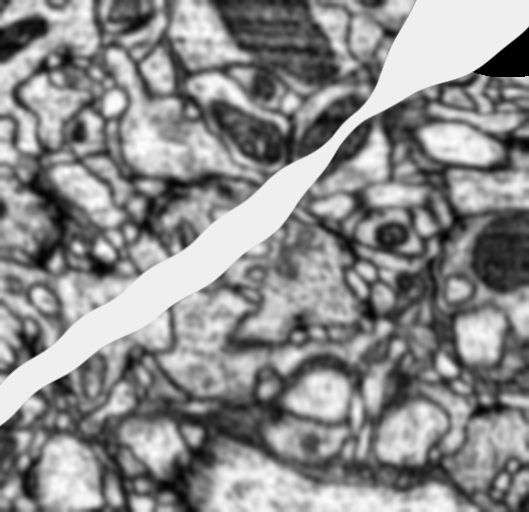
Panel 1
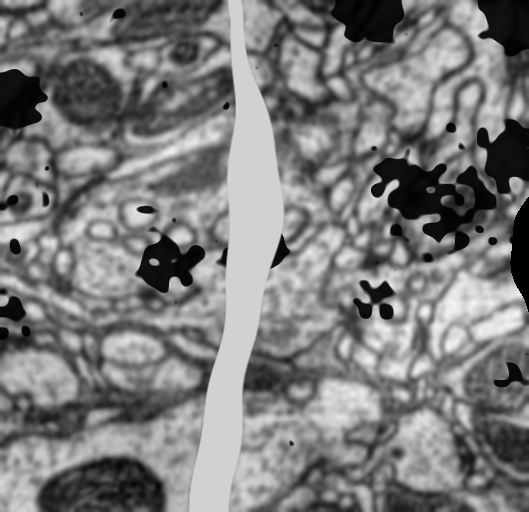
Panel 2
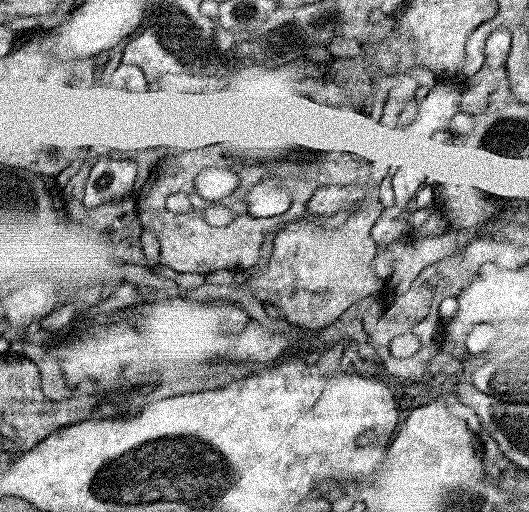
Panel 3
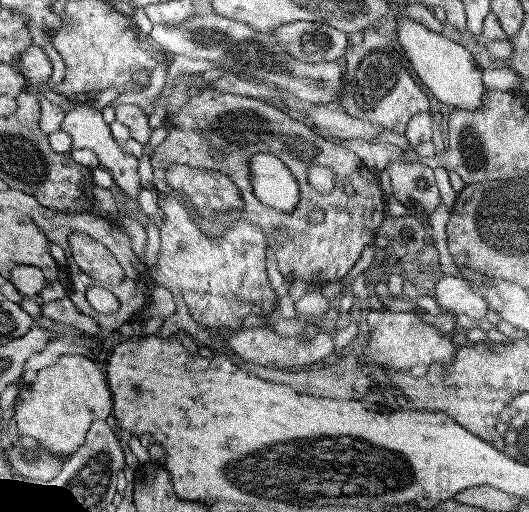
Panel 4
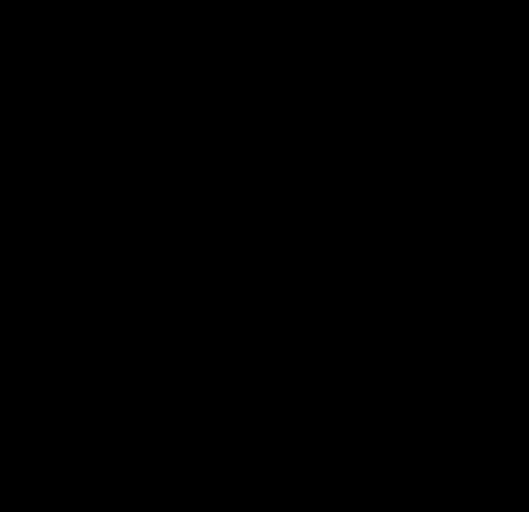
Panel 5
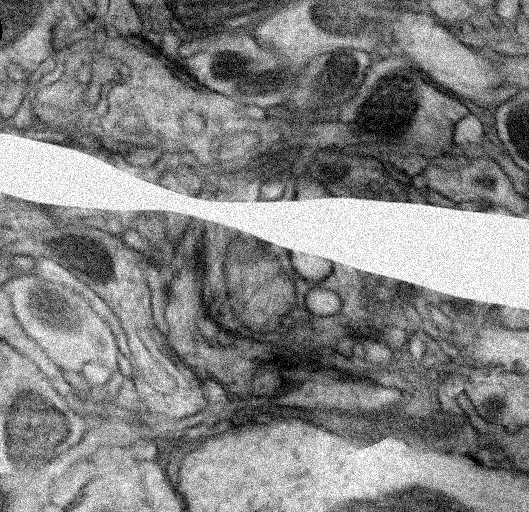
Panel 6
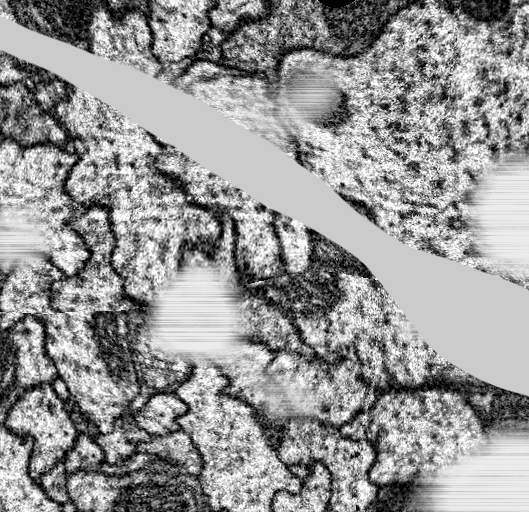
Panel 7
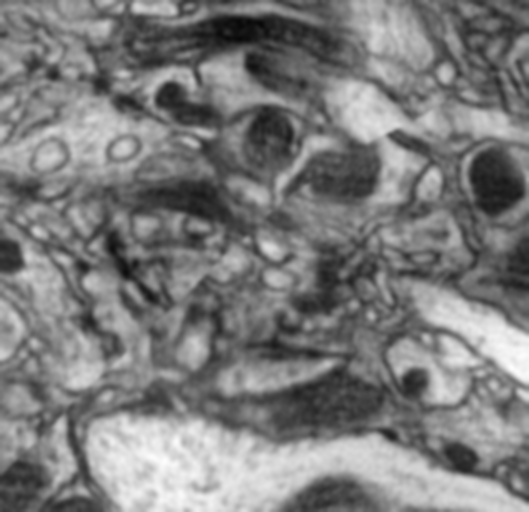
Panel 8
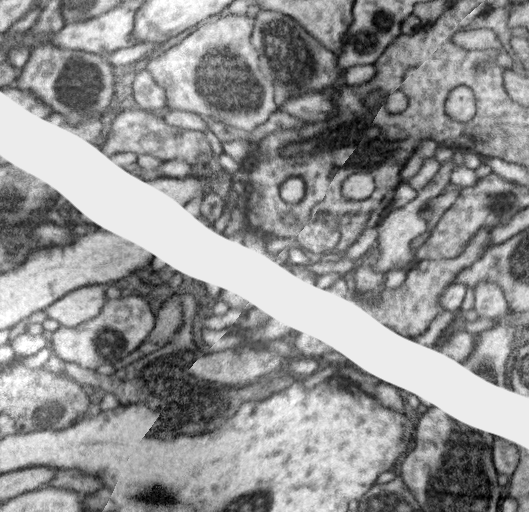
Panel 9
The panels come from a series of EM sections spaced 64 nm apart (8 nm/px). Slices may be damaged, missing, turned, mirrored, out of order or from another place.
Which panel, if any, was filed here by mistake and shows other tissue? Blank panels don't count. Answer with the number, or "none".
7

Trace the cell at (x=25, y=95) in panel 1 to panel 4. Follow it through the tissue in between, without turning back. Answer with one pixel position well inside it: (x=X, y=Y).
(x=102, y=49)

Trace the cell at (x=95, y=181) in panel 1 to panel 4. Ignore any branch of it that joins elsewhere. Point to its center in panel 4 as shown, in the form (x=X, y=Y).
(x=89, y=131)

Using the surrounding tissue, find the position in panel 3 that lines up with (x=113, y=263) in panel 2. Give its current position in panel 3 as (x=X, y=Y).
(x=196, y=237)

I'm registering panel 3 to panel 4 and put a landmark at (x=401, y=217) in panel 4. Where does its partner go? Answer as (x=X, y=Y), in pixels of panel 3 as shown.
(x=118, y=216)

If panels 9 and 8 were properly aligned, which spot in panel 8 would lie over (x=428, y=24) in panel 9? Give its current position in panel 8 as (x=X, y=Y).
(x=118, y=100)

